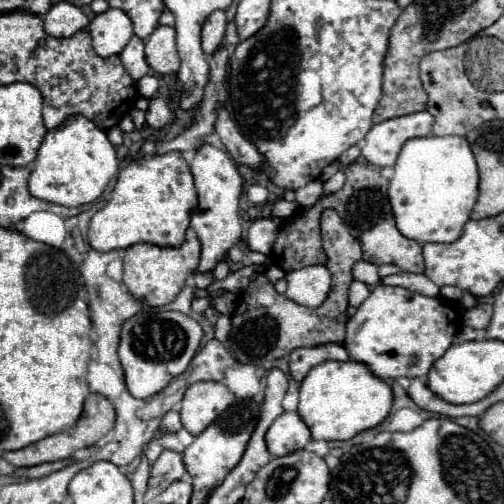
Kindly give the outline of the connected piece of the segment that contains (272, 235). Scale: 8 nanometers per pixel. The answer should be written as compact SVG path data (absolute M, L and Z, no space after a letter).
M262 218L252 222L250 230L248 230L248 248L252 252L262 252L262 254L270 254L274 240L278 236L280 230L280 220L278 218Z

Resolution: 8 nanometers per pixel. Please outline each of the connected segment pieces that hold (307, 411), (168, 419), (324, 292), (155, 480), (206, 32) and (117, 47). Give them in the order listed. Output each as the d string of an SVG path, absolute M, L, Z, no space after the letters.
M324 362L312 368L300 384L298 416L308 424L312 440L350 440L356 434L378 426L392 408L392 390L376 378L364 364Z
M176 410L168 412L162 422L160 422L160 430L162 432L178 432L182 428L182 422L180 422L180 414Z
M322 264L290 272L286 274L286 280L288 280L286 296L292 302L302 304L306 308L318 308L330 292L330 272Z
M164 450L160 454L160 458L152 464L150 478L148 478L148 490L164 488L162 484L170 484L174 480L180 480L184 472L186 472L186 468L184 468L182 456L178 452Z
M222 10L212 12L212 16L208 16L208 20L204 22L202 28L202 50L206 54L214 54L216 48L220 46L222 38L224 38L224 30L226 30L226 18Z
M110 8L104 14L98 14L88 28L92 34L94 50L102 58L120 54L134 34L130 18L116 8Z

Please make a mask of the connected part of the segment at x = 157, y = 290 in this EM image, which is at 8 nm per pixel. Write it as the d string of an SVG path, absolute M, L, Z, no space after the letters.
M188 228L184 244L178 246L178 248L160 248L160 246L152 246L152 244L134 244L134 246L126 248L126 254L124 254L122 260L124 260L124 280L122 282L128 288L128 292L140 304L160 308L160 306L170 304L178 296L178 292L184 288L186 278L198 270L200 240L198 240L196 232Z

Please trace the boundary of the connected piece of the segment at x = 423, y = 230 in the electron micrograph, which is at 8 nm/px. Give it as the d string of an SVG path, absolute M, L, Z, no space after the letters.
M420 136L402 146L388 186L388 200L400 234L420 244L454 242L462 234L476 198L478 166L464 136Z

